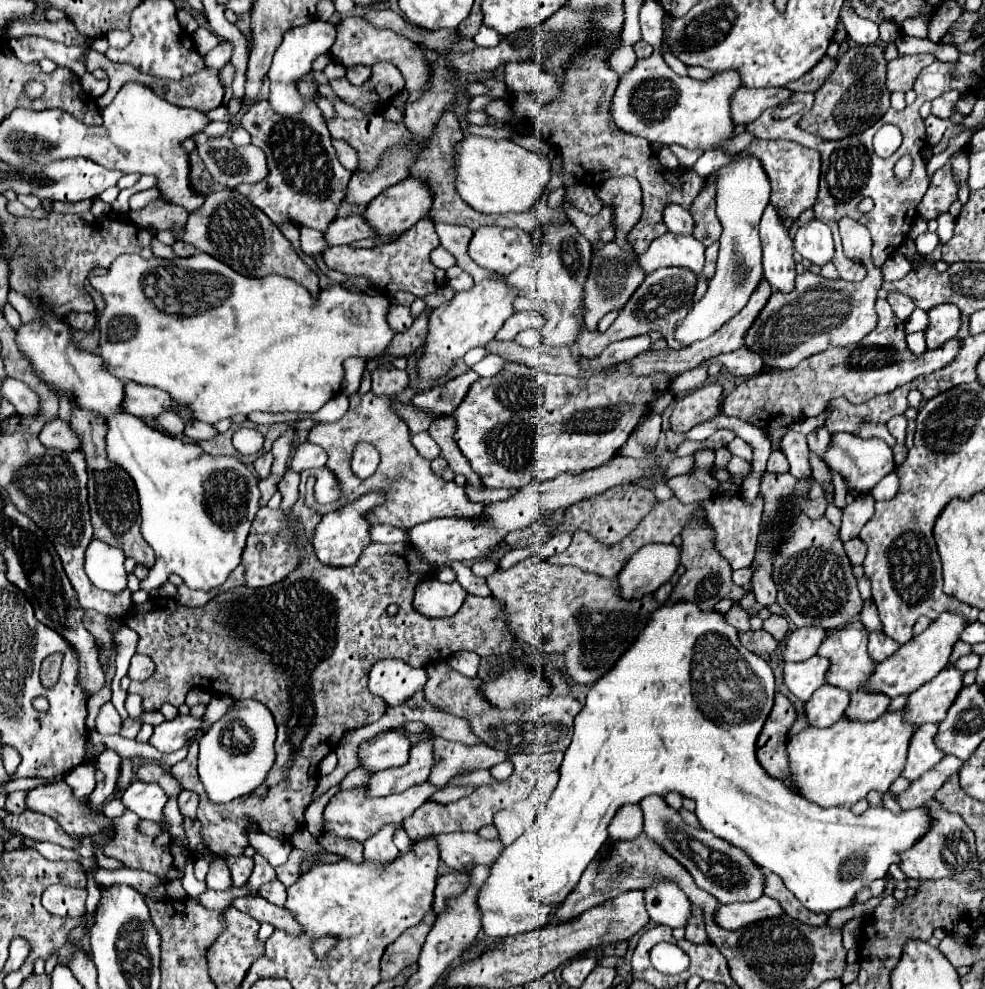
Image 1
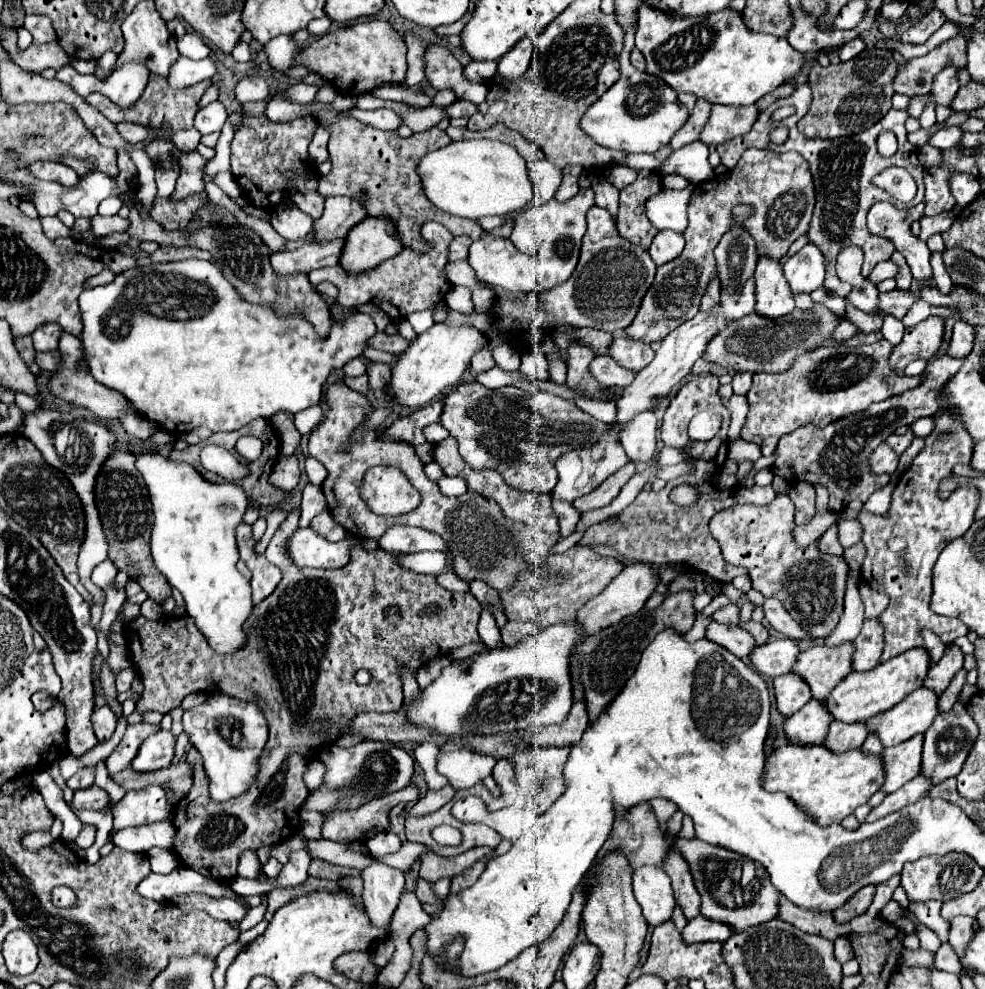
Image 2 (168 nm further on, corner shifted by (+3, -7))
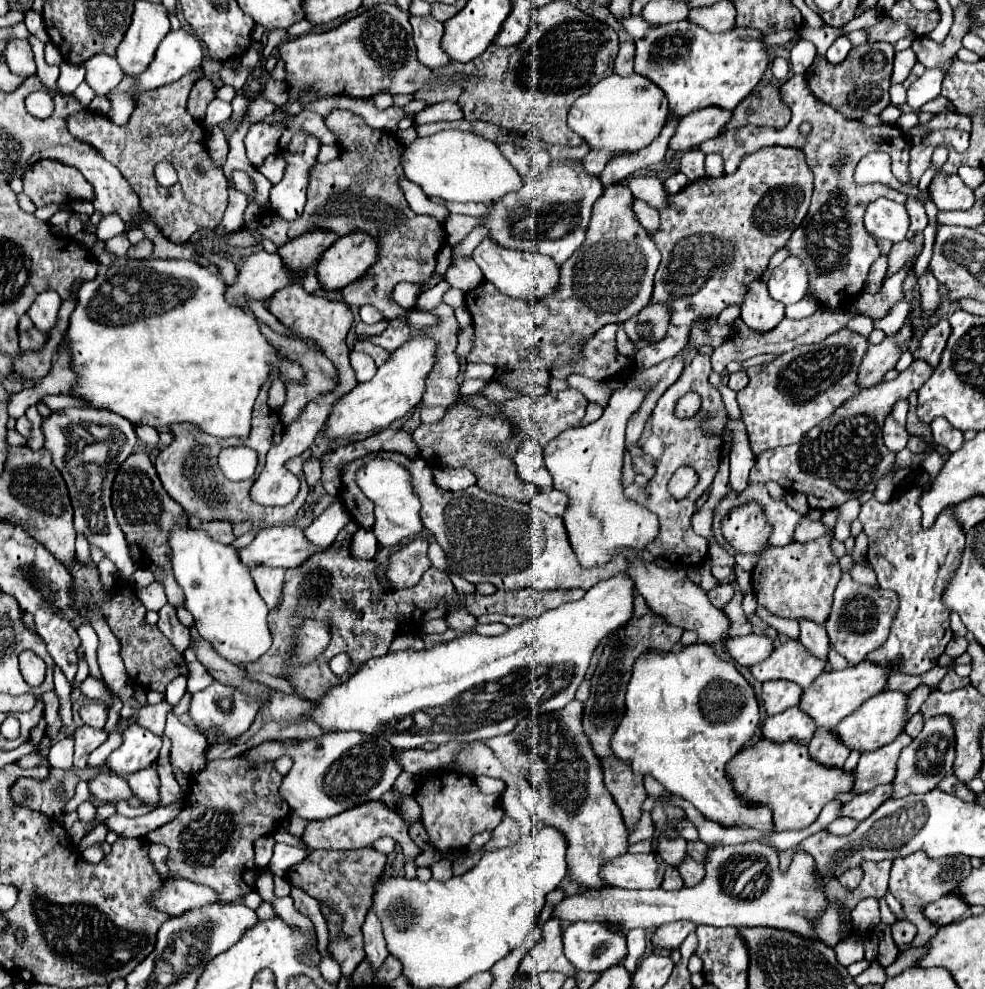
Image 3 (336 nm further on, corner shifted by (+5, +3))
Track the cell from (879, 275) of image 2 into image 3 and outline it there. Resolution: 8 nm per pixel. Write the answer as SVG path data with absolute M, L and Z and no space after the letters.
M923 232L915 234L913 240L907 240L907 242L899 242L899 244L893 244L889 256L887 256L887 278L893 276L895 272L899 272L907 260L915 258L917 254L921 254L921 248L923 248Z

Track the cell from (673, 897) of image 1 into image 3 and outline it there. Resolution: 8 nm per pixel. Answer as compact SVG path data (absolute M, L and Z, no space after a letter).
M657 852L623 854L623 858L615 858L607 866L603 866L601 876L609 886L617 886L617 888L625 888L625 890L653 890L653 888L661 886L663 876L665 876L665 868L667 868L667 864L663 862L663 858Z

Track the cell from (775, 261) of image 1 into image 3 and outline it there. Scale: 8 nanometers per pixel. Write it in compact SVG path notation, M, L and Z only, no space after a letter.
M761 278L751 282L751 290L741 304L741 320L757 332L769 332L783 320L783 316L785 306L767 294L767 282Z

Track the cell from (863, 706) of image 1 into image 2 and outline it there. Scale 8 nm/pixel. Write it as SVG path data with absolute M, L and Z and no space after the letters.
M835 720L829 724L829 734L823 740L823 746L829 748L831 752L849 752L853 748L861 748L865 738L867 738L865 724L841 724Z

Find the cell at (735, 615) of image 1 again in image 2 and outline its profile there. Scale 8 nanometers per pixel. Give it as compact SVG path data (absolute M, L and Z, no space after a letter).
M727 604L723 608L719 608L713 614L713 620L717 620L719 624L739 624L739 606L737 604Z

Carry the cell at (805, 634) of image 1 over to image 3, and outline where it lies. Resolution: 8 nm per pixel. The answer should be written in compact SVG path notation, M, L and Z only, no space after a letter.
M749 634L743 638L729 638L725 642L725 646L735 662L739 662L743 666L755 666L771 656L773 640L767 636Z

